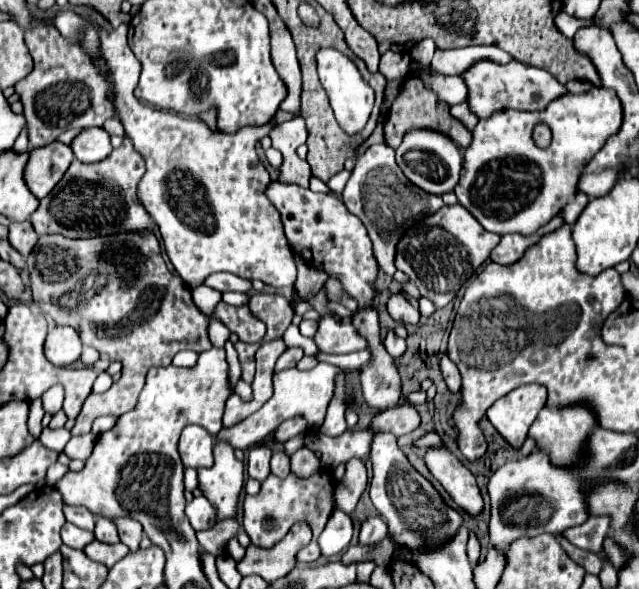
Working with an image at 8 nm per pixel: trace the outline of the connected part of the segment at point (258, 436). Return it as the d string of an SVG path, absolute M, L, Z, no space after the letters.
M320 362L316 368L302 372L296 368L290 370L282 370L274 374L274 394L272 398L252 416L244 418L240 424L232 426L232 428L222 428L220 434L216 436L216 440L228 440L234 448L250 448L258 442L262 442L270 432L274 432L284 420L292 418L292 416L304 416L308 420L308 428L310 430L318 430L320 424L324 422L326 416L326 408L332 400L334 394L334 376L336 376L338 368L326 362Z

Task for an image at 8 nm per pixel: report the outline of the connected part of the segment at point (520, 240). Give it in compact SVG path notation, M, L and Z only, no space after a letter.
M506 234L502 236L498 248L492 252L492 262L498 264L514 264L516 260L520 260L524 256L524 252L528 248L532 248L536 242L540 240L538 234L532 236L522 236L522 234Z

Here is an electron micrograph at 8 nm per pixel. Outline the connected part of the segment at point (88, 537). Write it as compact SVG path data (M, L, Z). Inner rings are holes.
M66 522L64 528L62 528L62 542L64 542L66 546L84 548L84 546L88 546L92 540L94 540L94 534L92 534L92 532L82 530L82 528L74 526L74 524L68 524L68 522Z

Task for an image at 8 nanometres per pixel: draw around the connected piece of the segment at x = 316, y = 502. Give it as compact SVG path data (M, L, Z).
M320 468L308 478L298 478L296 474L286 476L280 480L278 476L270 474L256 496L246 496L244 500L244 530L250 536L252 544L258 548L272 548L276 542L280 542L290 526L296 520L308 520L314 532L312 542L297 555L298 562L316 562L320 558L320 546L318 536L322 534L332 510L334 510L334 492L336 492L338 480L332 478L332 472L328 468Z

